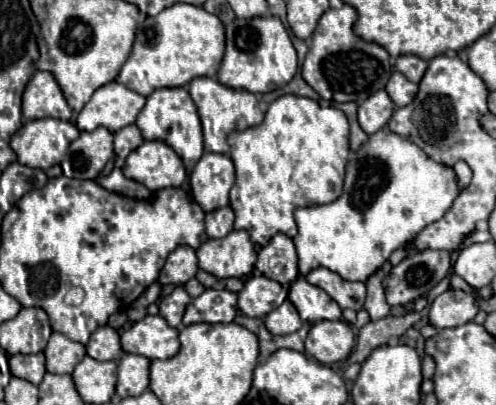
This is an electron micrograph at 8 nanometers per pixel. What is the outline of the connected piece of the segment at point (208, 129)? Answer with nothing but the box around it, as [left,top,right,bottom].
[189,77,263,155]

